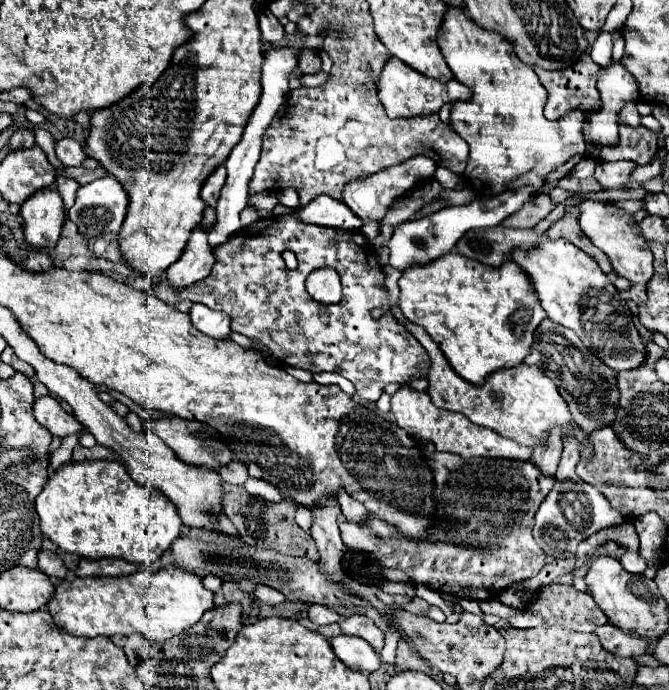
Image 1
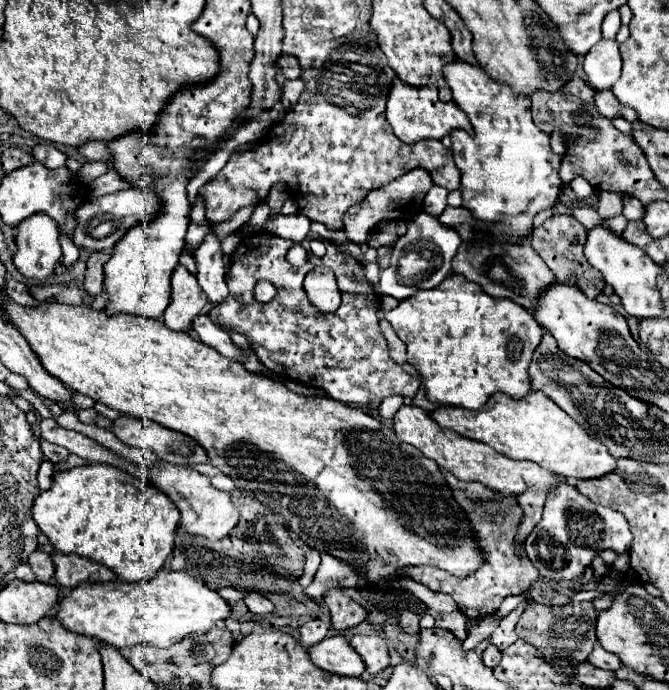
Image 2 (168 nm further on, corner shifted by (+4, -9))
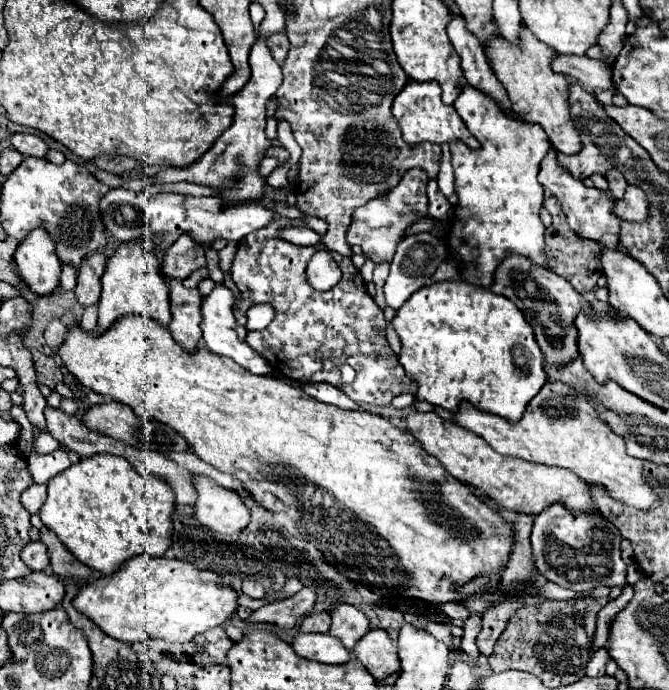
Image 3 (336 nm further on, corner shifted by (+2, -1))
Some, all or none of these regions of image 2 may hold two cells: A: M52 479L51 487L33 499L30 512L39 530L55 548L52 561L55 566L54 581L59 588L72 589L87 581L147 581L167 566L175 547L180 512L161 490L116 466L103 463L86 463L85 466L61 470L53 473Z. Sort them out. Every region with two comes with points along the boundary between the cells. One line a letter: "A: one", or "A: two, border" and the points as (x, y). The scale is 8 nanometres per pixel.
A: two, border (55, 551), (74, 553), (101, 563), (108, 567), (119, 579)

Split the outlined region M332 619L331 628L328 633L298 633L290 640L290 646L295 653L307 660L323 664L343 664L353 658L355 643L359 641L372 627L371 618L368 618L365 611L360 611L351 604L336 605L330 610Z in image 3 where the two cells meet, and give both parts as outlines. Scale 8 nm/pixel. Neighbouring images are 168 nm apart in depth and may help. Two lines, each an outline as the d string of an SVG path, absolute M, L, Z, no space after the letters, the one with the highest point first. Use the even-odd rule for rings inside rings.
M351 604L336 605L330 610L332 619L329 634L341 641L348 651L353 652L355 643L359 641L372 627L371 618L365 611L360 611Z
M298 633L290 640L295 653L307 660L323 664L343 664L353 658L341 641L329 633Z

